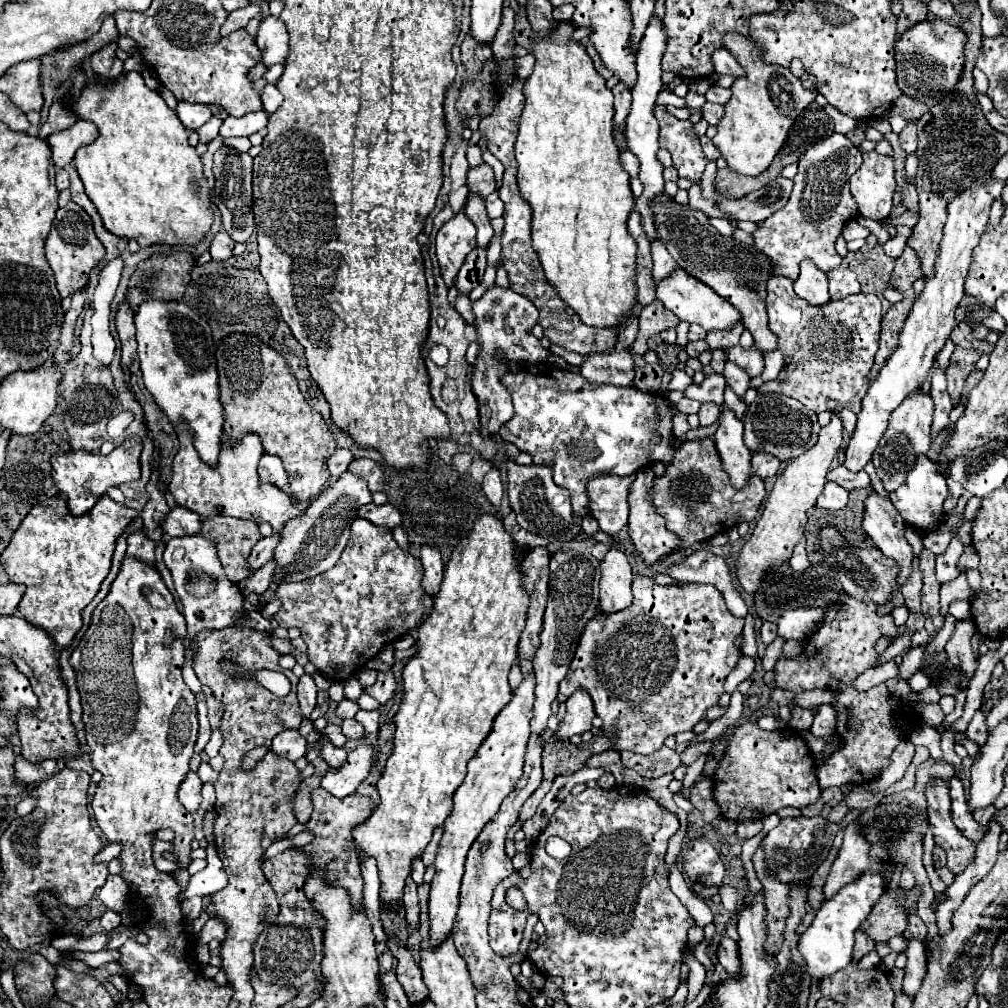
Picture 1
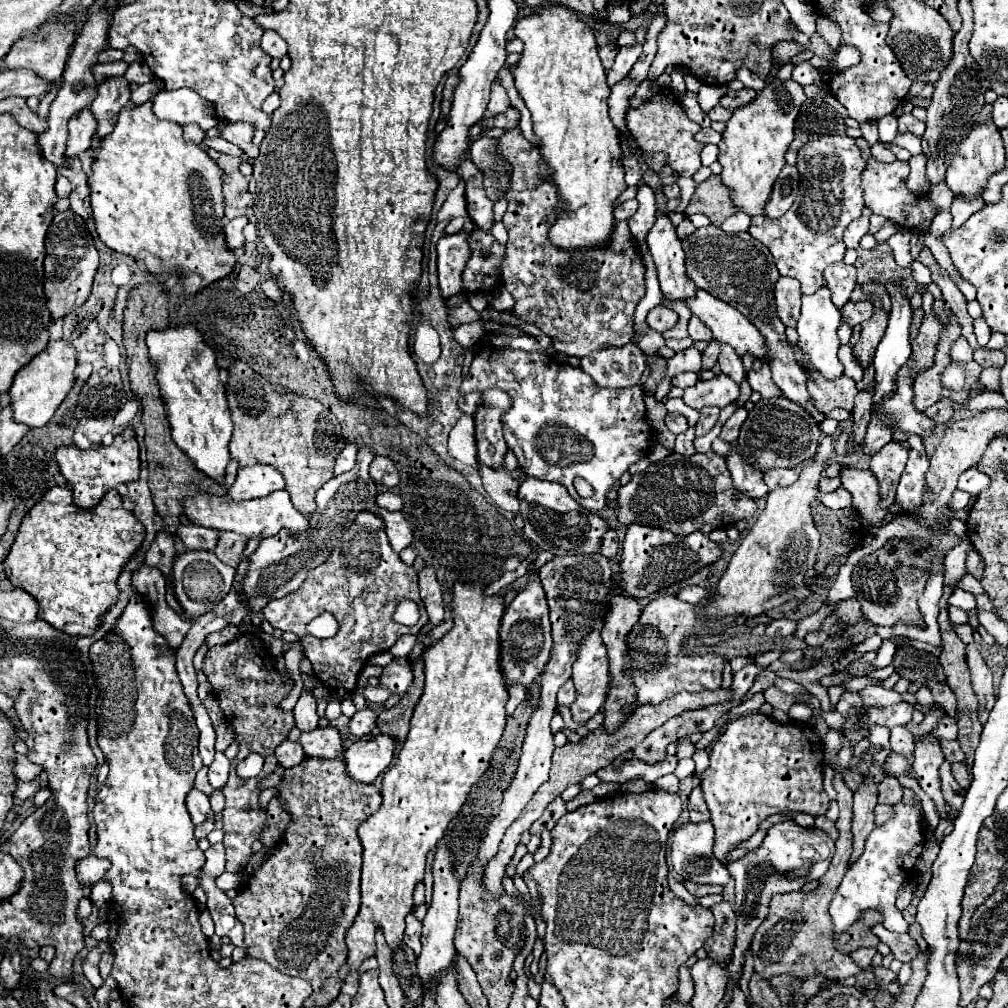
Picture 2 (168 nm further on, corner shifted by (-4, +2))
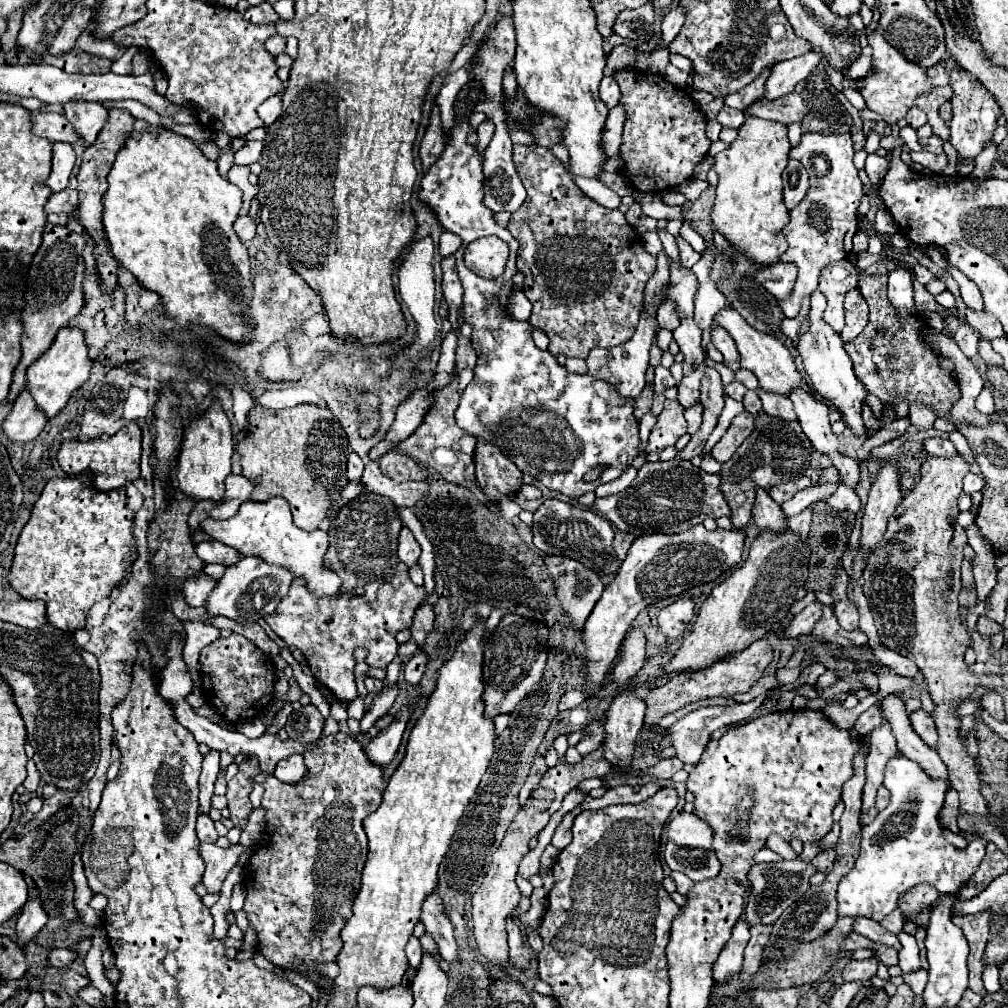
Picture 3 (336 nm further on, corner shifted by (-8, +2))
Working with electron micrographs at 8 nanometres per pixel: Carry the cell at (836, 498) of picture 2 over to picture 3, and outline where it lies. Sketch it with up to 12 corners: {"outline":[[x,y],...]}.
{"outline":[[839,486],[827,500],[837,512],[859,512],[861,500],[855,490]]}

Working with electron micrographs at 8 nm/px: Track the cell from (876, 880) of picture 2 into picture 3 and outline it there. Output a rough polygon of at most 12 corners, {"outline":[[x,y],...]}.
{"outline":[[889,760],[839,916],[885,918],[921,882],[957,892],[985,856],[943,840],[947,784]]}

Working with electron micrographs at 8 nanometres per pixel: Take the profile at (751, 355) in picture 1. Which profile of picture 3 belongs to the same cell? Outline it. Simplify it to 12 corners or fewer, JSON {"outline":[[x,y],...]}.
{"outline":[[757,388],[763,410],[771,416],[795,420],[795,410],[785,394]]}

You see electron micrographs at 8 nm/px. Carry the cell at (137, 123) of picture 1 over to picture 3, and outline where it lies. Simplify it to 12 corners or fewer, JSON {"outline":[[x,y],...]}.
{"outline":[[169,128],[103,196],[113,256],[179,326],[247,342],[243,192]]}

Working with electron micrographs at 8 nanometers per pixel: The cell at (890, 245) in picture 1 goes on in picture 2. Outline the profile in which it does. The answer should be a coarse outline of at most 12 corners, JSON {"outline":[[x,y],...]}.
{"outline":[[920,262],[911,265],[912,275],[918,284],[933,282],[929,269]]}

